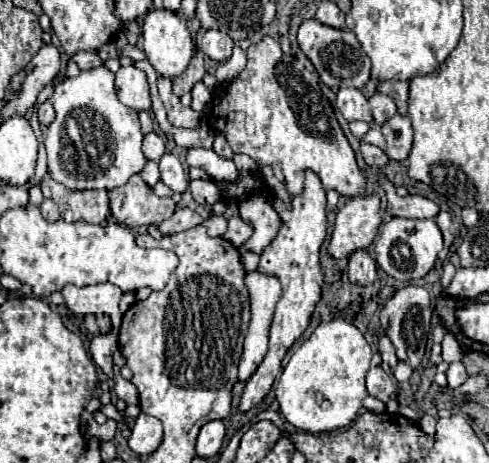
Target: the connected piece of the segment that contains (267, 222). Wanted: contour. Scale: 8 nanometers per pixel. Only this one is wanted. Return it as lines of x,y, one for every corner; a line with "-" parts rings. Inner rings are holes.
266,194
252,196
252,198
244,200
244,202
240,202
238,208
240,208
240,218
244,222
252,222
252,228
254,228
252,238
248,242
244,242
238,250
242,254
244,252
262,254
262,250
272,242
272,238
276,236
276,232
280,228
280,216
268,204

